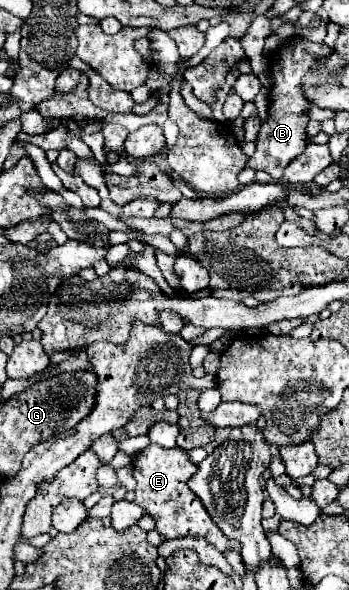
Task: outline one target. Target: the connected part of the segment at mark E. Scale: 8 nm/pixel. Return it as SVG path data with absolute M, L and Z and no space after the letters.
M150 444L146 450L142 450L134 460L134 478L138 482L134 494L134 502L142 506L156 522L156 532L164 538L204 538L210 542L216 550L240 550L240 544L236 540L230 540L222 534L222 530L214 524L202 502L192 494L192 490L186 486L190 474L196 472L196 466L188 460L186 452L182 448L162 448L156 444Z

